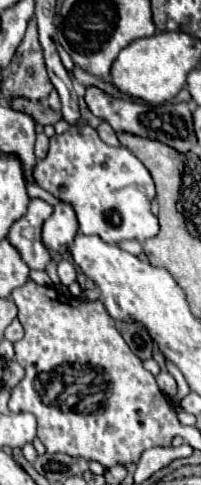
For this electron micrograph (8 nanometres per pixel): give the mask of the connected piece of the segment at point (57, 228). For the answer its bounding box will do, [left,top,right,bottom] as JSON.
[43,201,79,253]

